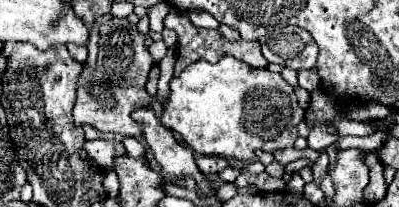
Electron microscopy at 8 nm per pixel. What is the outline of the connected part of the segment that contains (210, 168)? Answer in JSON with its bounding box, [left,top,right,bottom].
[197,157,227,175]

